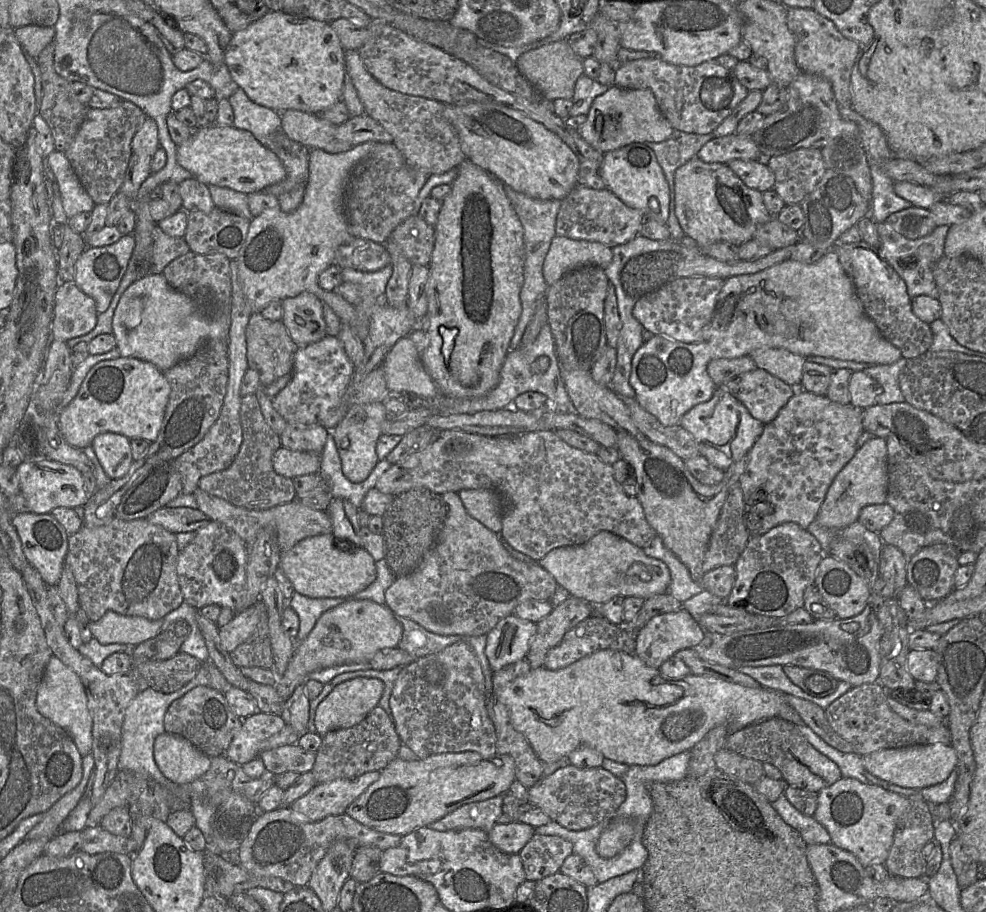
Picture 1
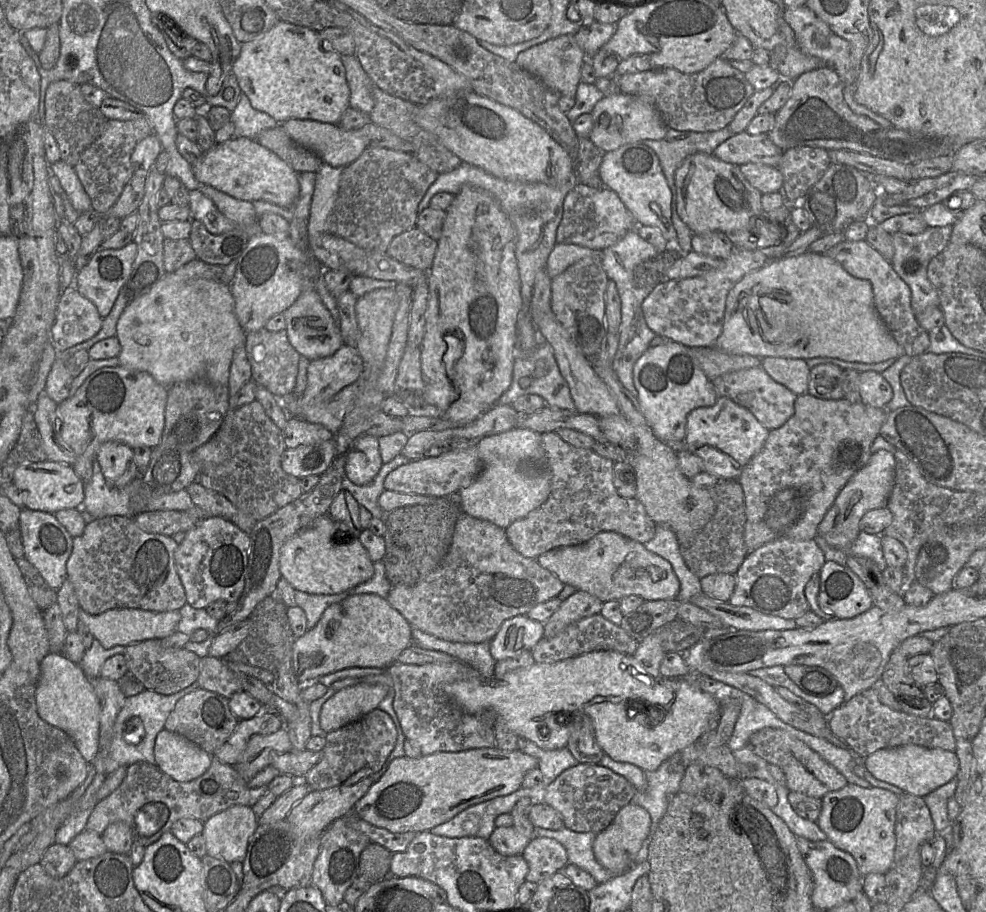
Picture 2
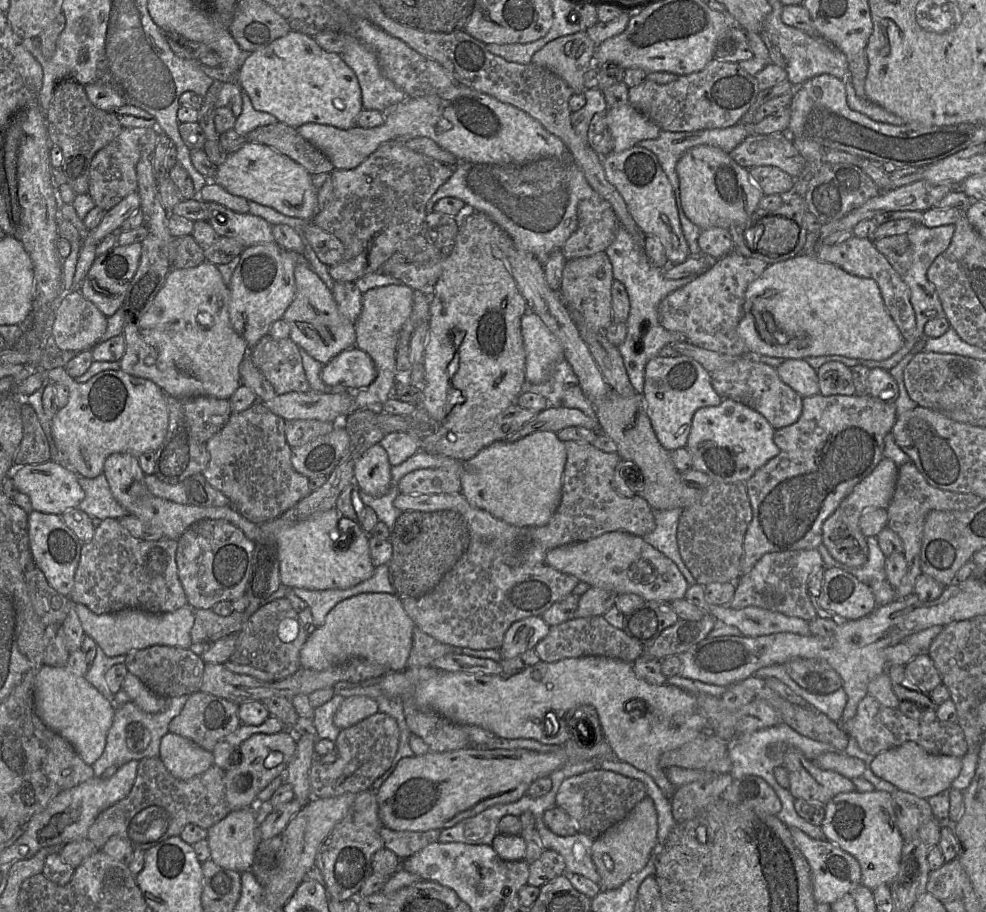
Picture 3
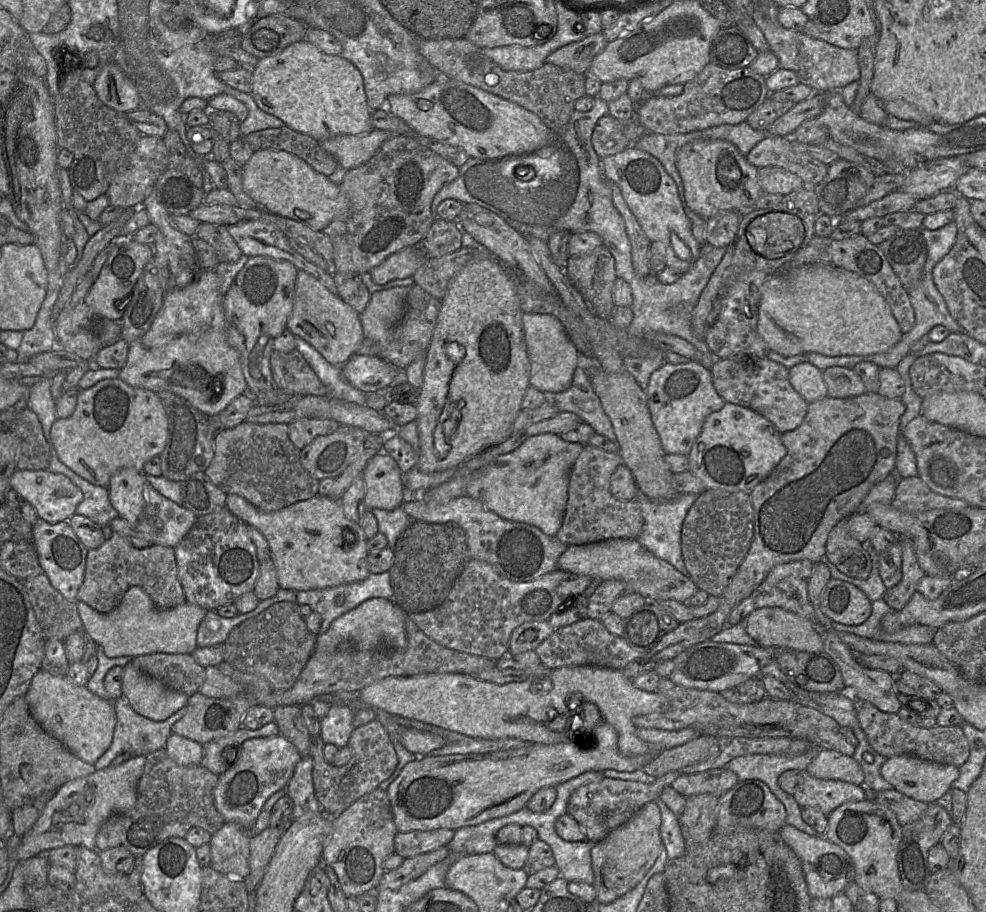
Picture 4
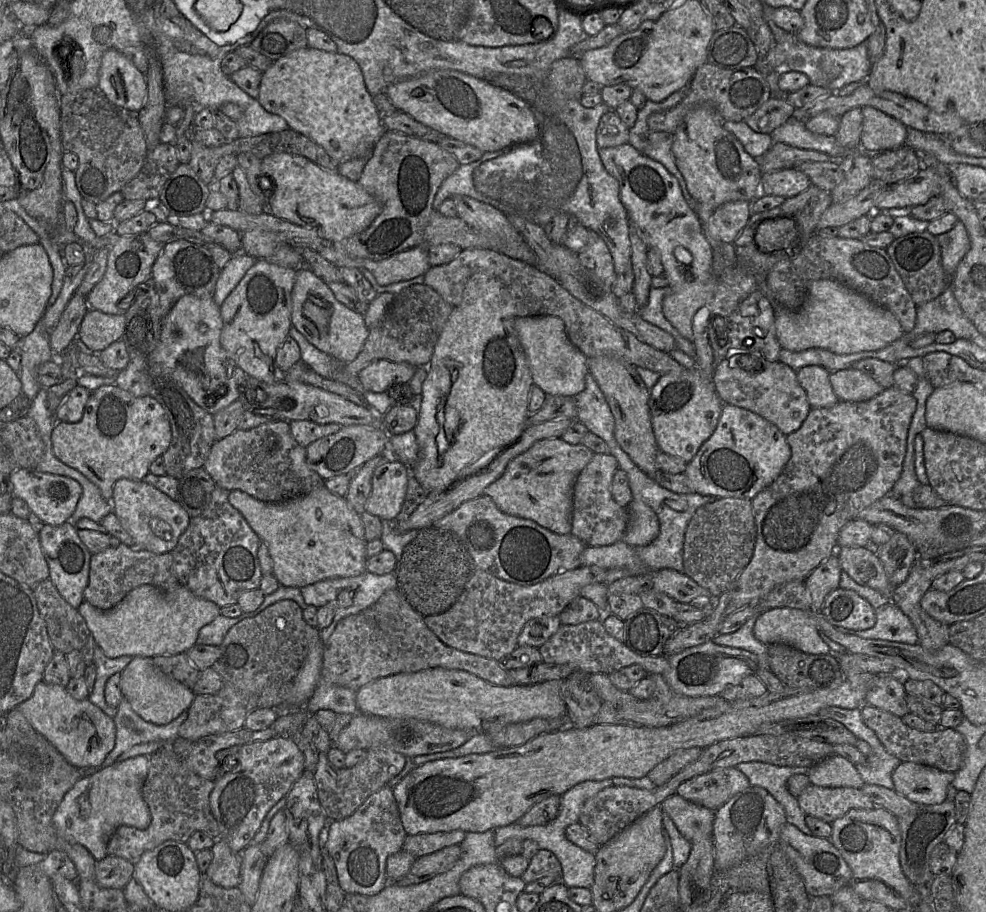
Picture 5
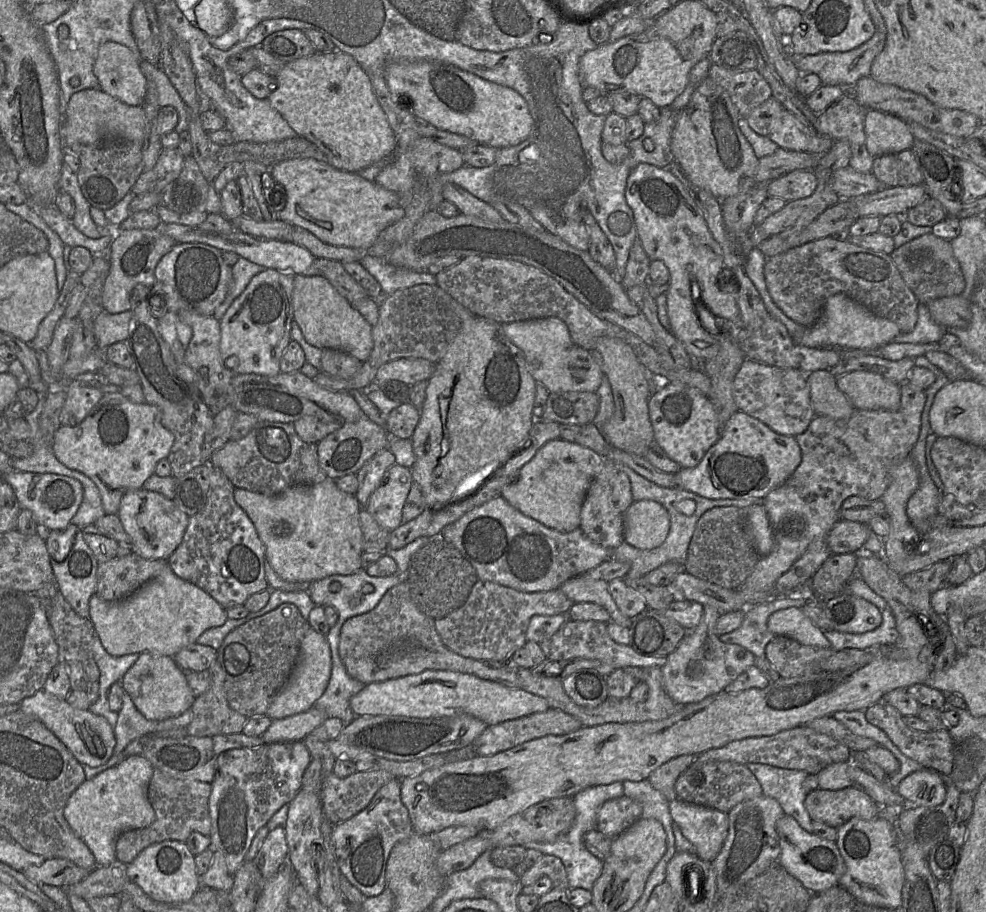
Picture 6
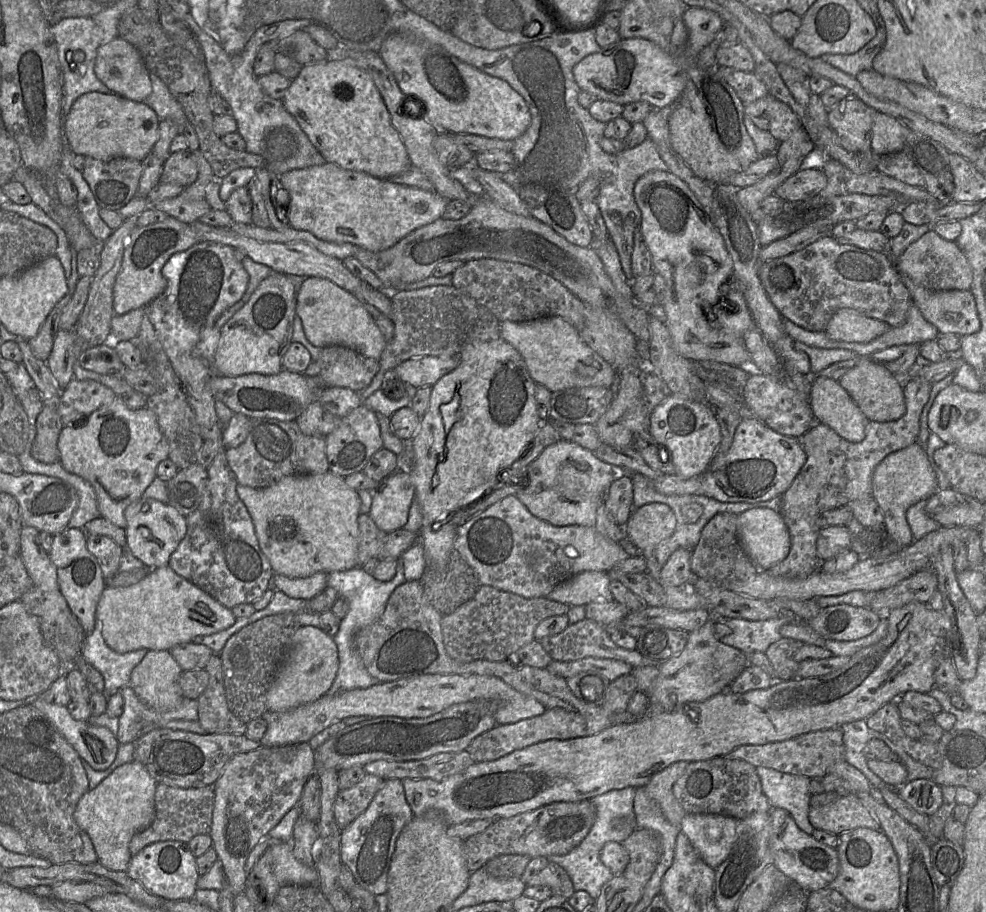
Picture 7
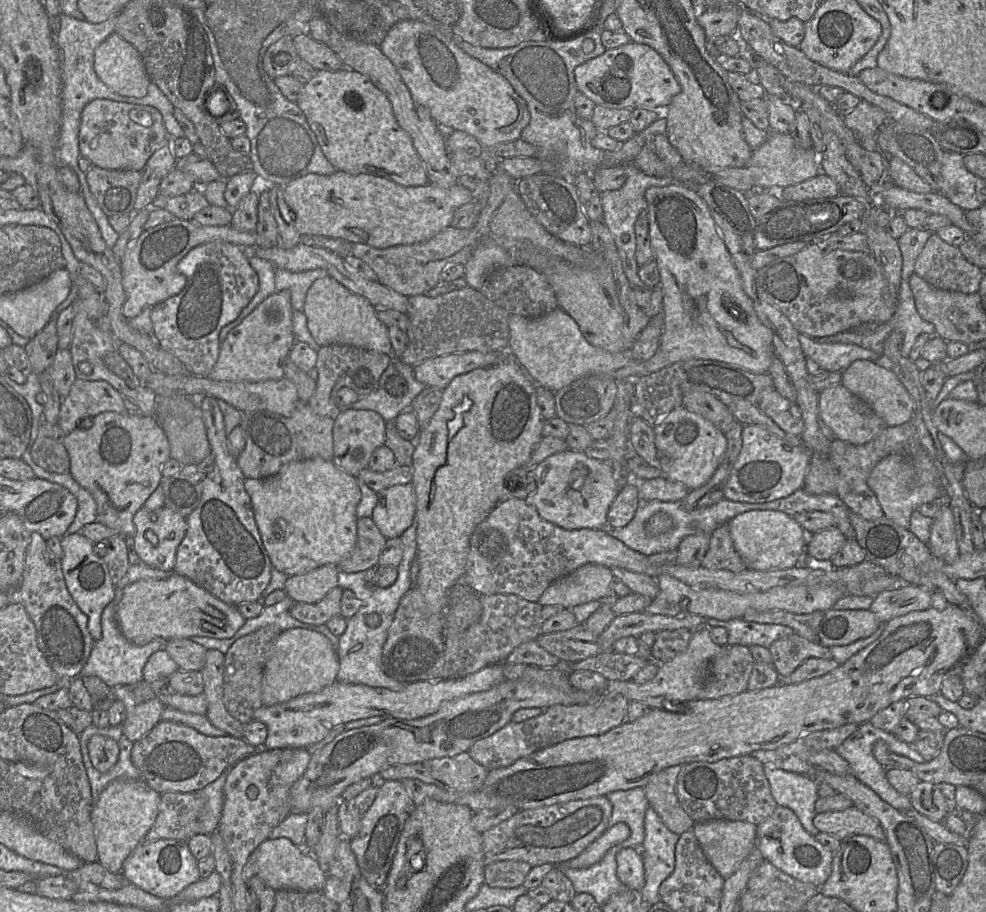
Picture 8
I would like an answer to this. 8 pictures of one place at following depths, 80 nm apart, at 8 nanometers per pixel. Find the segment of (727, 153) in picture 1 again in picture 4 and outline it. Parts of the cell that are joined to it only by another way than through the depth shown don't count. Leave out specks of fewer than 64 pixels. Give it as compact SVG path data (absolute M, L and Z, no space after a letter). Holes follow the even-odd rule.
M768 135L745 155L746 160L757 168L769 166L784 168L798 175L805 186L815 186L824 179L829 165L807 153L795 151L791 146L792 139Z

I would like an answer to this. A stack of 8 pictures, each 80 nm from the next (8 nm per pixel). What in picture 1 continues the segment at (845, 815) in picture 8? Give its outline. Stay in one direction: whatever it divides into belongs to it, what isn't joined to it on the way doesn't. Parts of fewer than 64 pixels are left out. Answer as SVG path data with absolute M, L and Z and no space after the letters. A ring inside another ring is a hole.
M779 717L749 725L729 733L724 748L741 757L769 763L782 774L787 786L818 794L842 778L838 766L817 751L799 732L799 727Z

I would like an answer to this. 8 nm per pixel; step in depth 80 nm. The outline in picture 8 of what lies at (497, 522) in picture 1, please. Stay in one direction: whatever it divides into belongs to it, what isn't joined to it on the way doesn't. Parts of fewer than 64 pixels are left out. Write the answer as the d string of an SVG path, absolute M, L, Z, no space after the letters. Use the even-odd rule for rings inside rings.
M570 448L539 463L527 474L527 483L535 486L535 489L525 498L526 503L534 507L542 519L567 530L606 528L607 513L620 489L618 477L611 463L590 458L583 451Z

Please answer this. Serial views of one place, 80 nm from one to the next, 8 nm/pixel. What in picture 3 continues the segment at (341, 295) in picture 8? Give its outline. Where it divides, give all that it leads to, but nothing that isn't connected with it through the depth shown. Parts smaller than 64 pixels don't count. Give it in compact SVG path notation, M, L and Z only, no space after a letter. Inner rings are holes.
M298 263L294 271L296 292L291 305L283 315L289 324L290 338L321 364L327 364L342 351L355 346L355 323L338 310L332 291L307 265Z

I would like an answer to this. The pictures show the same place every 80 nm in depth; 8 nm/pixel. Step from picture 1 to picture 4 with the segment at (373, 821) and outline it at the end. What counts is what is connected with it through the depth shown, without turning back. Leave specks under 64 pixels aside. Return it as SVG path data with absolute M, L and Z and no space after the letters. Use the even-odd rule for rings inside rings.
M602 720L593 730L587 745L571 738L557 744L531 743L521 748L486 753L420 756L407 763L386 790L396 827L401 832L439 828L457 830L505 817L527 807L530 798L543 787L556 787L587 771L613 769L633 772L642 769L664 750L701 735L691 727L672 731L637 728L636 733L641 740L654 745L651 754L622 755L618 749L616 729Z

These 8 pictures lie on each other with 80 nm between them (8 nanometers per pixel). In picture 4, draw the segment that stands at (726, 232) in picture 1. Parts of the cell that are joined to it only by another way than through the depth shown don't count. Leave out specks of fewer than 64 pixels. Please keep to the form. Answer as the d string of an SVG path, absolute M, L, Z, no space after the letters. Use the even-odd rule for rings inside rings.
M725 140L696 141L682 146L676 156L676 166L687 206L707 220L722 211L745 213L763 194L758 168L748 163L734 144Z

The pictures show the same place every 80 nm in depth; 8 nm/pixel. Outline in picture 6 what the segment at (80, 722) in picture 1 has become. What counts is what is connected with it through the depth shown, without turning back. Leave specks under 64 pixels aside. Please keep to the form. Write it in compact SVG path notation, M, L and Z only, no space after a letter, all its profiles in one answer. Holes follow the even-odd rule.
M44 689L23 699L19 704L19 709L40 720L82 765L98 767L107 763L113 755L116 745L113 728L104 717L96 715L90 710L73 708L66 700L59 699Z

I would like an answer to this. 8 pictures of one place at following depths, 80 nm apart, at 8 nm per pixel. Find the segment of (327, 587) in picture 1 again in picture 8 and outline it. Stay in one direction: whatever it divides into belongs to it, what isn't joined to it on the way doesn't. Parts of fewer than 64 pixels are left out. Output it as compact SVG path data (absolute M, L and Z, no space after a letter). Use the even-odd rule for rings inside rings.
M320 457L291 461L274 475L244 479L254 519L272 567L287 576L326 564L337 565L357 540L356 508L361 500L357 478Z

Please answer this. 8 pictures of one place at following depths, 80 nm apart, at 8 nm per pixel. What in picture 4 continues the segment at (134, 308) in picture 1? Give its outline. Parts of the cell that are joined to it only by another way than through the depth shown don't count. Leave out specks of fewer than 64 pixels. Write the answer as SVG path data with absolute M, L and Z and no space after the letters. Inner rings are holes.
M215 269L202 270L196 279L184 288L165 292L162 307L150 329L129 344L127 360L119 370L118 378L130 386L155 393L170 391L183 397L206 415L218 415L247 389L239 353L227 342L223 300L224 295L220 293Z

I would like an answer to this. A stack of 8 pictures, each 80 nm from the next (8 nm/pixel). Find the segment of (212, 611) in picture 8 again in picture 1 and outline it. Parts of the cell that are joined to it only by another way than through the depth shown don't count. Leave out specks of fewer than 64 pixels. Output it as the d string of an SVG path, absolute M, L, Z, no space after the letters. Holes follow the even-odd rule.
M106 612L99 620L90 622L90 631L101 644L120 643L130 647L153 638L161 632L162 619L150 620Z

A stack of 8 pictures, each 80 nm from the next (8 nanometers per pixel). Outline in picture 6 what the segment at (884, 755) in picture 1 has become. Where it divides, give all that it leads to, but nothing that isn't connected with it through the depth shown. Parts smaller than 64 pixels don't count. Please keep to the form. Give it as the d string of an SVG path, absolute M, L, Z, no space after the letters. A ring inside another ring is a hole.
M923 768L905 777L897 792L906 801L904 808L938 806L946 799L946 779L934 770Z

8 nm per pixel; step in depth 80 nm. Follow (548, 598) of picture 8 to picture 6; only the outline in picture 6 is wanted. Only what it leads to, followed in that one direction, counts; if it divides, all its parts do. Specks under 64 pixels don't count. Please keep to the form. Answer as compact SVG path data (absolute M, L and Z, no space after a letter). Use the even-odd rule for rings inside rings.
M581 574L564 582L559 589L573 603L589 602L602 606L608 611L611 621L629 629L632 618L621 613L609 593L608 582Z

